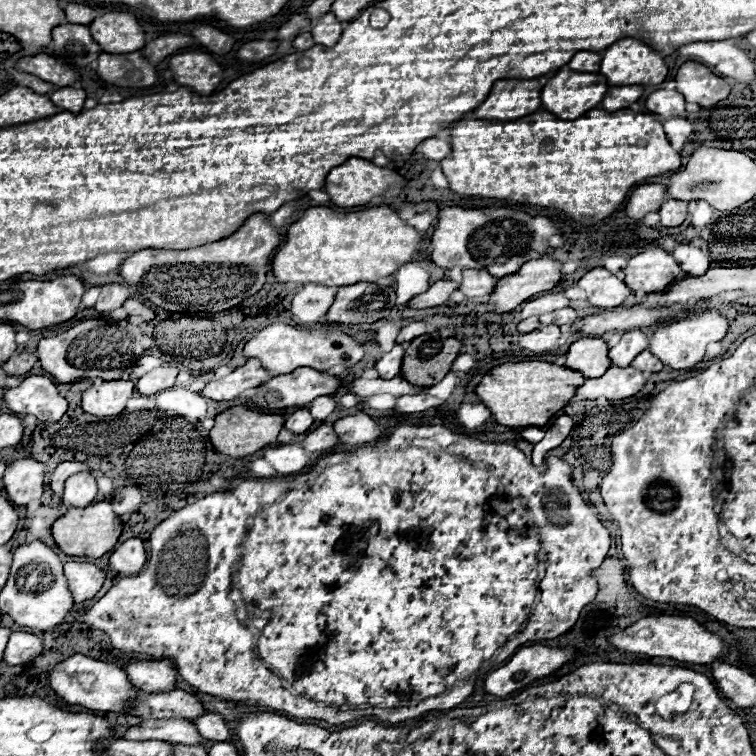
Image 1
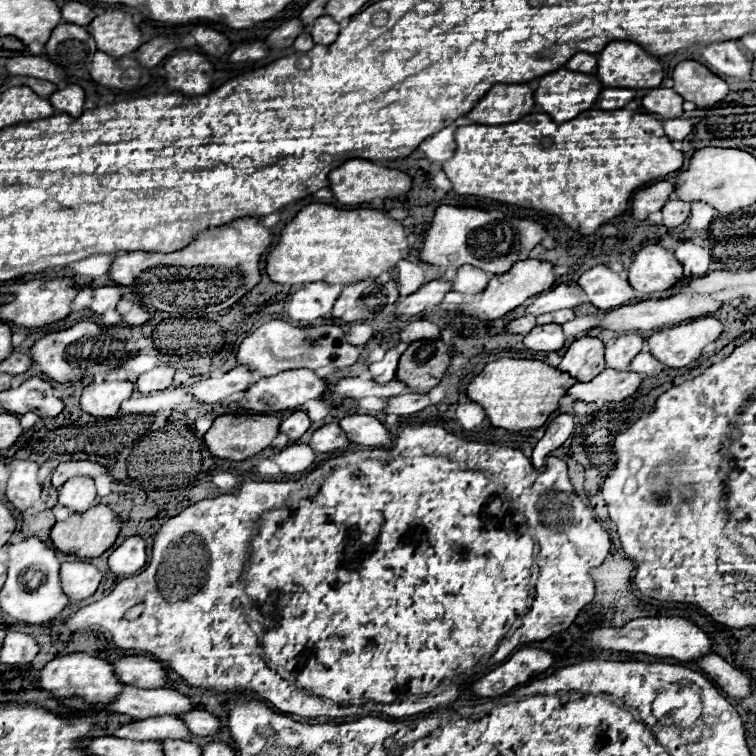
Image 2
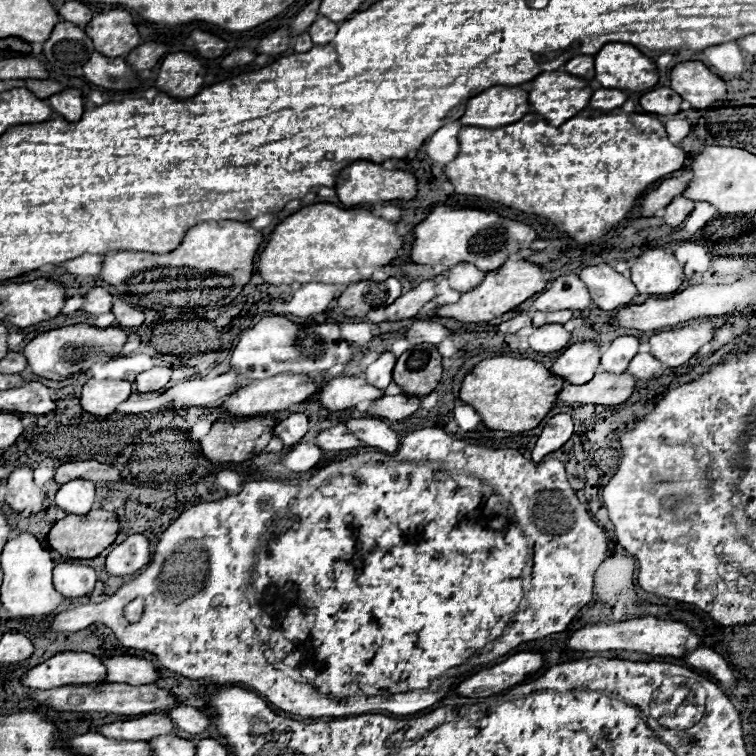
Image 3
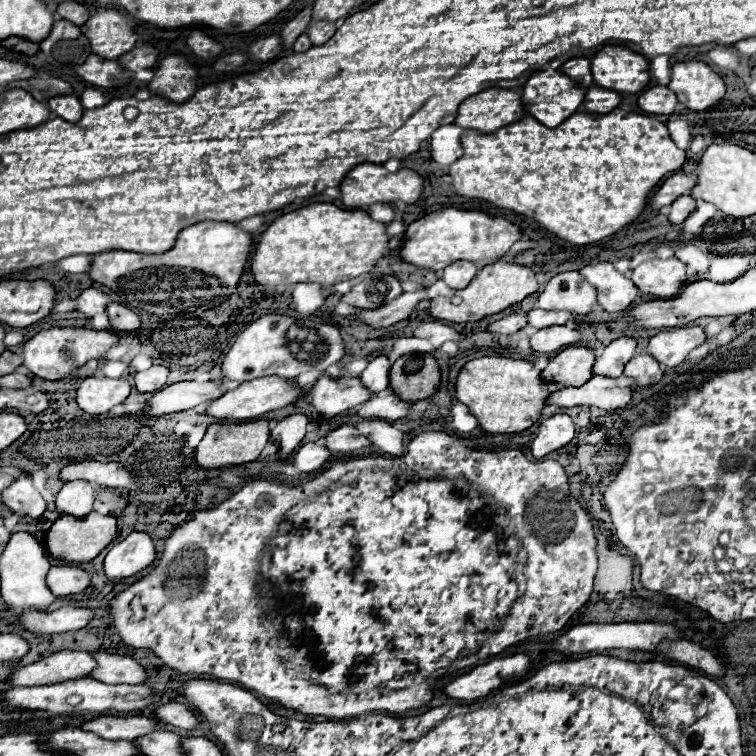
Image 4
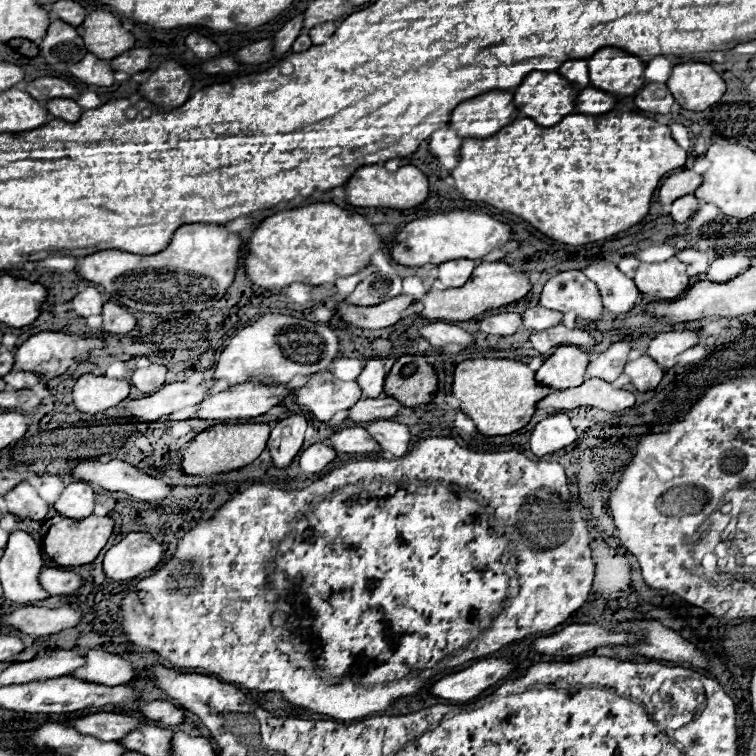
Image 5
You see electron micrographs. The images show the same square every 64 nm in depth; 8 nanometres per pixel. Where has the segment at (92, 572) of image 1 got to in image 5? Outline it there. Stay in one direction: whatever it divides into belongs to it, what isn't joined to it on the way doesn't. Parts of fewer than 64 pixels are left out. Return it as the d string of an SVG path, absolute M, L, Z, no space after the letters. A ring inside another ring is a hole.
M44 568L44 570L40 570L38 582L50 596L72 594L82 584L78 574L74 574L72 570L64 570L64 568Z

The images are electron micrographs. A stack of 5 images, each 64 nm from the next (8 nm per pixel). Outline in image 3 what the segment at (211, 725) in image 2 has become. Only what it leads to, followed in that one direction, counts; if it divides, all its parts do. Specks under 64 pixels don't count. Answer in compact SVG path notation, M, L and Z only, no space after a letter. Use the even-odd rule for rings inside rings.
M180 704L180 706L176 706L176 708L170 708L166 714L170 716L170 720L172 720L178 728L182 728L182 730L186 730L186 732L190 732L190 734L204 732L204 730L210 726L210 718L208 718L202 710L192 708L192 706Z

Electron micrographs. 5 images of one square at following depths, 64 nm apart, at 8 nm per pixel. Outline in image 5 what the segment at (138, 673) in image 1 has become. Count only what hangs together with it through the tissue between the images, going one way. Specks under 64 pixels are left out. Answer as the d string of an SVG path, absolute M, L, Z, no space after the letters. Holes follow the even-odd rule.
M88 650L86 664L74 670L72 678L86 678L86 682L106 682L106 686L128 684L136 672L132 664L116 654L108 654L104 650Z

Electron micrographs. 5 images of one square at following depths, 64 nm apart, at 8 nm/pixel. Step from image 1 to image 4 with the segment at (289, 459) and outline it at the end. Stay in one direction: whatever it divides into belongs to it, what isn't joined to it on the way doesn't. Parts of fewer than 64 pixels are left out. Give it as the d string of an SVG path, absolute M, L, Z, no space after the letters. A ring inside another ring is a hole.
M310 442L310 444L304 444L300 446L292 456L292 464L300 470L300 472L316 472L320 470L330 458L330 450L326 450L324 446L316 444L316 442Z

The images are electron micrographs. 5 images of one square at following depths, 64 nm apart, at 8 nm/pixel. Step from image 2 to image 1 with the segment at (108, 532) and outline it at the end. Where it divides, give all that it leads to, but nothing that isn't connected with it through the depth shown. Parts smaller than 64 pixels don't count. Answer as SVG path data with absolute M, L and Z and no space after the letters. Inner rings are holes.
M98 502L88 508L70 508L62 518L58 518L52 526L52 536L58 548L70 556L88 556L100 558L110 552L122 534L122 520L112 510L110 502Z

